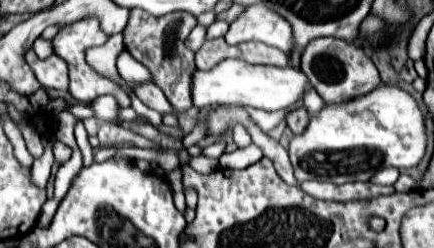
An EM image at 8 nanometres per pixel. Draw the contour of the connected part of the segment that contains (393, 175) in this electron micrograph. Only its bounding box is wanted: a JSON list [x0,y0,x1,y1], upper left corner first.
[371,168,399,186]

